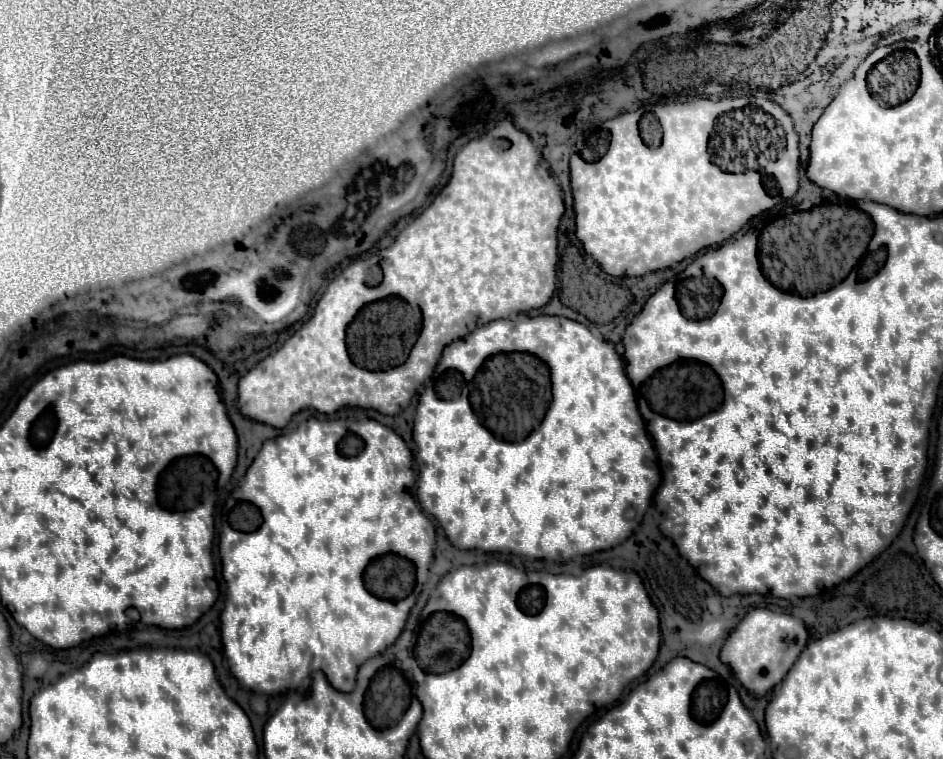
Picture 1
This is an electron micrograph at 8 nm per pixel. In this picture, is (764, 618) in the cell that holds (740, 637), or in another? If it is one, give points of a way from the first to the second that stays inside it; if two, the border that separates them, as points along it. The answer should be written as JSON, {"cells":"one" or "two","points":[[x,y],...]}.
{"cells":"one","points":[[752,625]]}

